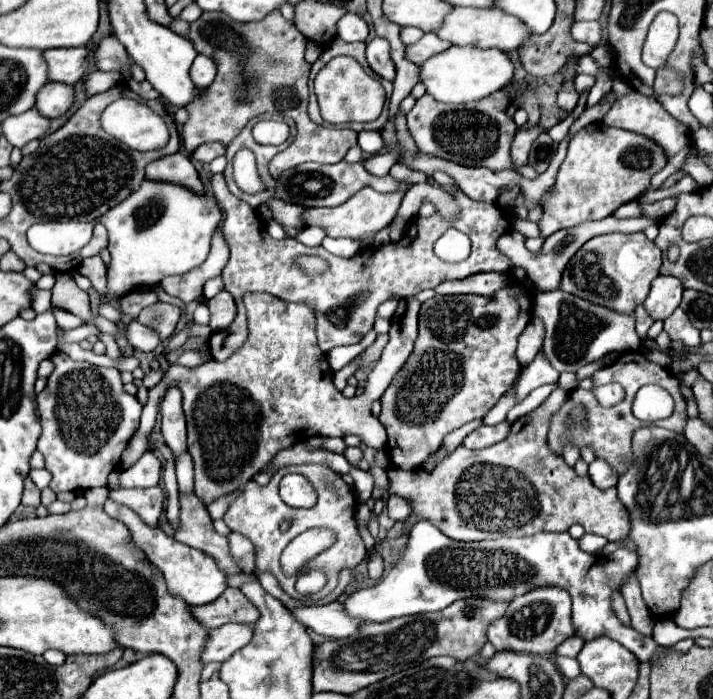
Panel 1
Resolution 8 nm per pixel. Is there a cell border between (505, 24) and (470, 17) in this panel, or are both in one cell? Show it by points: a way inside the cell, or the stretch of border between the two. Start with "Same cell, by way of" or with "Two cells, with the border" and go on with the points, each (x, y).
Same cell, by way of (487, 27)

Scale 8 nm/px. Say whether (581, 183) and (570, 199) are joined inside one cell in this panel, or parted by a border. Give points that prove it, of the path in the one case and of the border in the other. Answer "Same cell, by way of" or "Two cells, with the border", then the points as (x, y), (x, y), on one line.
Same cell, by way of (579, 193)

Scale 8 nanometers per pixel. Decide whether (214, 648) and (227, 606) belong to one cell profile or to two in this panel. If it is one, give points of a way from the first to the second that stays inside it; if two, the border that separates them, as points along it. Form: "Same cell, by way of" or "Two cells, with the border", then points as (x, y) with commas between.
Two cells, with the border (209, 631), (214, 628), (219, 628), (220, 626), (223, 626), (227, 623), (242, 623), (252, 625)

